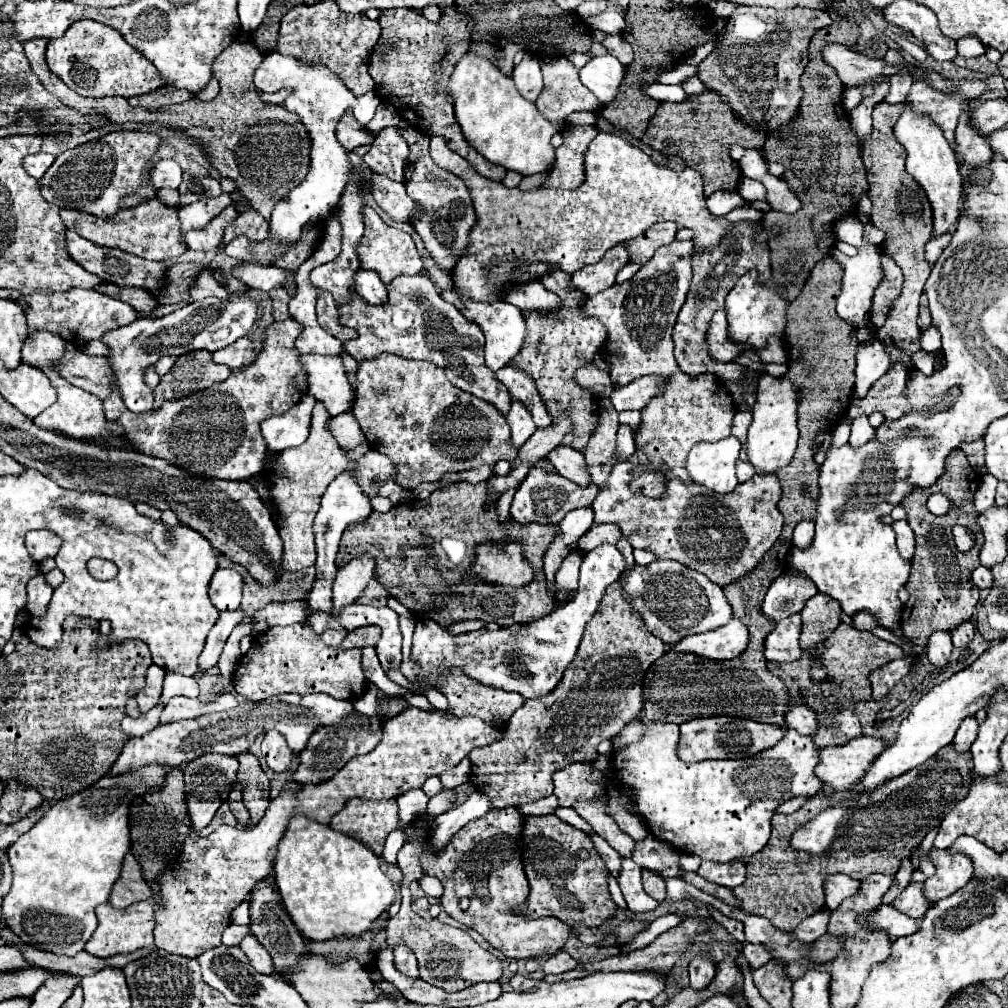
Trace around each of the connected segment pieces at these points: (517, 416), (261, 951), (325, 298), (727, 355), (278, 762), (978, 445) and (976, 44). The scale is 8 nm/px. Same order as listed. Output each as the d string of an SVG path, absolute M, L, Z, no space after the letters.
M513 400L511 412L507 414L507 422L511 426L511 440L517 446L523 446L531 438L531 434L537 430L529 414L529 408L521 400Z
M245 934L243 940L239 942L239 948L247 954L247 958L255 970L261 970L261 974L273 972L273 962L269 958L269 952L257 942L257 938L253 934Z
M323 292L317 300L317 320L331 336L341 340L341 344L357 338L357 330L339 324L339 312L337 312L337 306L333 306L333 298L329 292Z
M717 310L709 322L709 330L705 334L705 342L707 342L707 352L713 360L717 362L729 362L733 360L743 348L749 346L733 346L733 342L725 340L725 326L727 326L727 318L725 318L725 310Z
M265 732L261 740L261 752L273 770L275 776L287 774L291 770L291 764L295 760L295 754L289 750L285 738L281 738L277 732Z
M979 438L979 440L975 440L975 442L963 442L961 444L961 450L967 454L967 458L969 458L969 464L973 466L973 468L983 468L985 466L985 460L983 460L983 456L985 456L985 444L983 444L983 438Z
M967 36L967 38L957 40L957 52L959 52L959 56L963 56L963 58L975 58L975 56L981 56L981 54L985 52L985 46L981 44L979 38Z

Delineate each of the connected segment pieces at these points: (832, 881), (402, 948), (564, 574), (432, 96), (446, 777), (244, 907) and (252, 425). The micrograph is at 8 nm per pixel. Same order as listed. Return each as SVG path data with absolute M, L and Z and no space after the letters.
M833 874L825 880L825 904L829 910L835 910L845 898L855 896L859 890L859 882L845 876L845 874Z
M397 942L391 950L393 950L393 954L395 954L395 968L397 968L397 970L401 970L401 972L407 974L407 976L419 976L415 954L413 954L413 950L411 950L407 944Z
M573 550L561 564L561 568L555 574L555 588L557 588L557 598L565 602L569 594L577 590L577 580L579 580L579 566L581 566L583 554L579 550Z
M391 8L381 12L378 22L381 38L393 38L393 54L389 54L385 62L373 62L369 66L369 74L375 80L375 92L379 94L381 102L395 106L399 116L423 134L441 134L443 138L447 138L451 150L469 160L481 176L501 182L501 178L505 176L505 168L491 164L473 146L469 146L469 142L461 134L459 124L455 122L451 100L445 94L445 82L449 80L453 66L467 52L473 24L455 8L447 8L443 12L443 20L439 22L429 22L423 14L409 8Z
M463 758L457 766L441 774L441 782L445 788L455 788L467 780L469 780L469 758Z
M241 902L233 912L231 912L231 922L233 924L249 924L249 902Z
M293 318L271 324L265 332L267 342L251 366L233 370L227 380L217 382L207 390L199 390L179 400L165 400L161 408L143 414L135 414L123 404L107 356L87 356L83 352L73 356L75 346L67 344L69 354L65 354L65 360L61 360L57 368L73 386L103 398L107 420L117 422L123 428L123 436L133 450L167 460L189 474L203 474L219 480L249 480L263 470L267 456L259 422L267 416L283 414L307 392L301 354L295 350L299 332L301 324Z

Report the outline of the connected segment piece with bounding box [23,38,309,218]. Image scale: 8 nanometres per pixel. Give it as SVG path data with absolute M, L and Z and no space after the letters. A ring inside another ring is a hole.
M33 38L33 40L25 40L23 48L25 54L29 58L29 64L33 68L33 72L41 78L41 82L51 90L53 96L61 98L63 104L79 110L79 112L93 112L93 110L101 110L107 112L111 122L161 122L165 126L183 130L187 136L197 138L197 142L203 146L203 150L211 156L211 164L225 176L225 178L233 178L239 186L239 192L245 194L245 198L249 198L251 206L265 218L269 218L277 198L285 196L285 190L289 190L289 186L297 186L301 182L301 178L305 176L305 170L309 166L309 136L305 134L305 128L301 126L299 118L295 114L289 114L287 110L283 110L283 106L279 104L265 104L259 100L257 96L257 88L253 84L253 74L255 70L261 66L263 62L263 54L251 44L251 42L231 42L217 58L215 58L215 66L213 66L213 76L219 80L221 84L221 92L209 100L203 102L199 98L191 98L183 104L173 104L167 108L159 108L159 110L149 110L149 108L133 108L127 104L125 98L121 96L111 96L111 98L81 98L77 96L69 86L65 86L65 82L49 70L47 62L45 62L45 46L47 40L45 38Z

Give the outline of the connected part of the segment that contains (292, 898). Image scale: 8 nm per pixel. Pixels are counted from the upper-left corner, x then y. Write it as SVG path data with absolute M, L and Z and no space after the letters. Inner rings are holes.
M305 816L289 822L279 842L275 882L297 930L313 942L357 938L393 904L395 888L379 866L379 858L359 840L317 824Z

